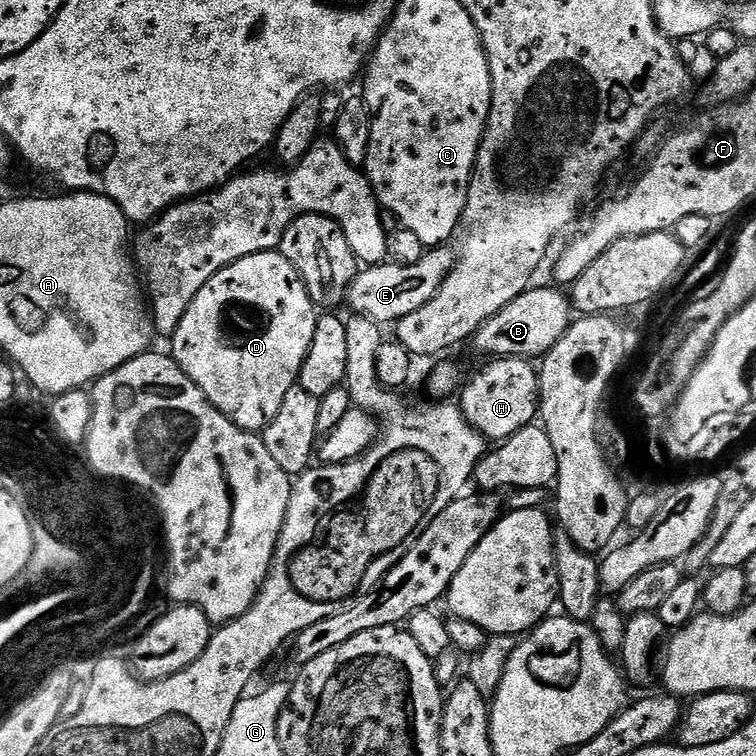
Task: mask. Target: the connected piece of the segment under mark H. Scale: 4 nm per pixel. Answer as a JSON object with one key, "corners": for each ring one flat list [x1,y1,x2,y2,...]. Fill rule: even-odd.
{"corners":[[502,356,489,359,487,363,469,384,467,381,463,385,458,403,466,422,481,432,485,441,503,442,537,419,540,373,531,359,522,356]]}

